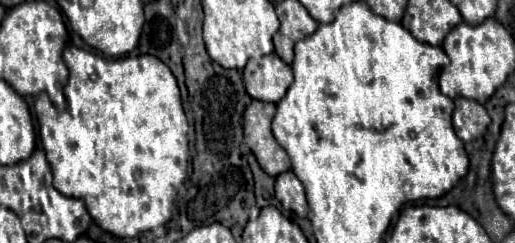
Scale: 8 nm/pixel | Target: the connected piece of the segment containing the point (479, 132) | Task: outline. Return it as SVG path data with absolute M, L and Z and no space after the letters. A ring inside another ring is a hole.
M469 98L455 100L453 126L455 126L457 136L463 142L483 136L487 132L489 124L491 124L491 118L489 118L487 110L477 100L469 100Z

